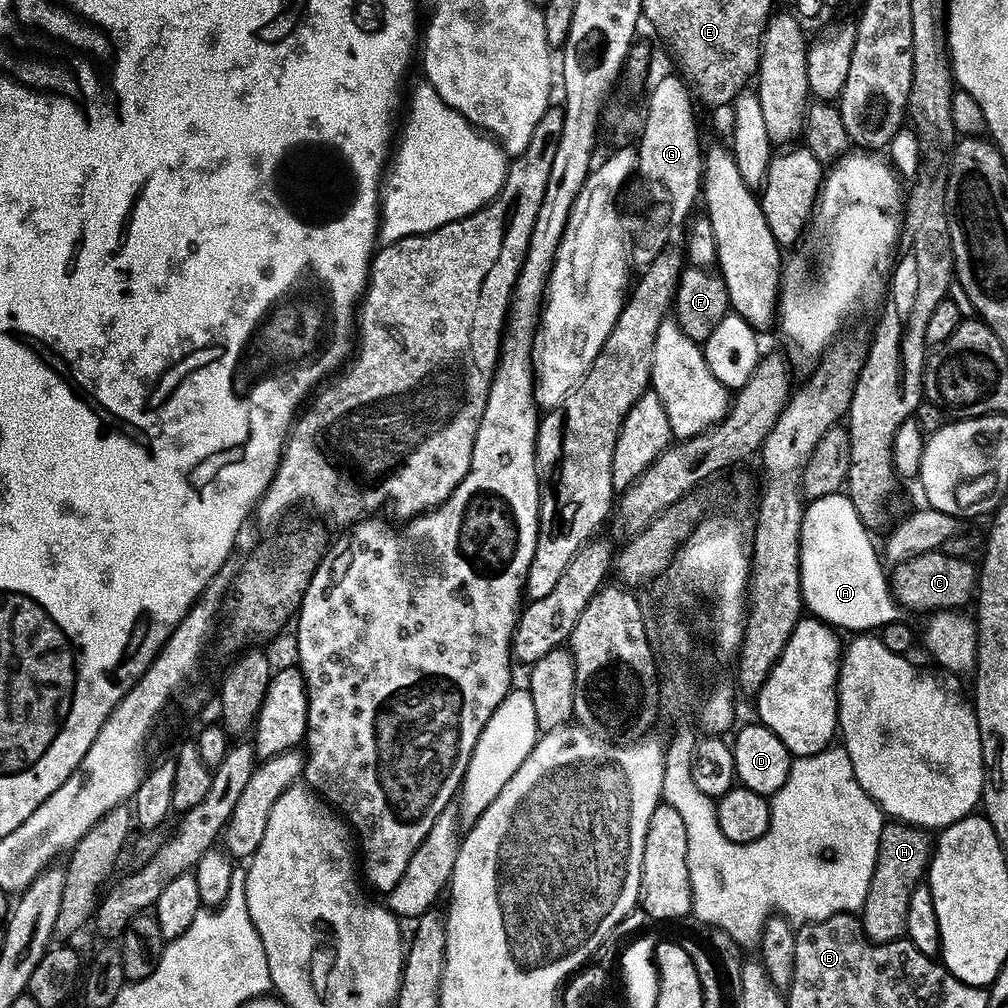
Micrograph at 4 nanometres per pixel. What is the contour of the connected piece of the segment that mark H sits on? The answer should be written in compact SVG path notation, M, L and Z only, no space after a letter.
M899 822L885 823L874 878L870 882L870 894L866 894L862 913L864 934L873 944L889 944L907 937L906 918L910 914L910 898L914 896L914 890L925 883L932 866L933 851L933 837L922 828Z

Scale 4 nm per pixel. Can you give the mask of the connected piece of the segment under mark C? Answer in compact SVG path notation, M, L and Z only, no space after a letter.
M943 550L927 552L895 565L890 576L892 595L901 609L935 614L941 610L964 610L978 596L978 568L968 558L947 556Z

